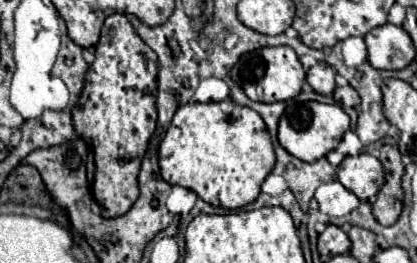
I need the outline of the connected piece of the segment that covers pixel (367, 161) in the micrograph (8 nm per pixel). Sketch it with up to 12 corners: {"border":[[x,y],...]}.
{"border":[[367,152],[343,158],[337,180],[363,202],[385,182]]}

